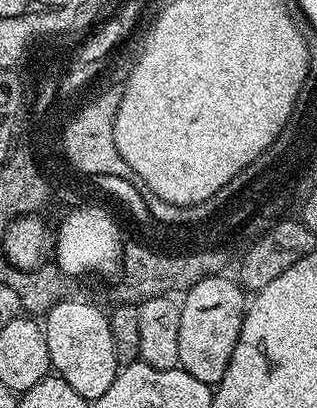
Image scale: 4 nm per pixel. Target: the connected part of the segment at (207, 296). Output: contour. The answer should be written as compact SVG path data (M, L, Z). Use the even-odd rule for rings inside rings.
M211 275L194 283L194 287L184 293L182 319L178 323L179 368L213 387L222 379L222 375L226 375L226 367L230 363L230 355L234 355L246 312L245 290L228 277Z

